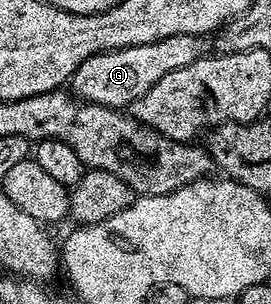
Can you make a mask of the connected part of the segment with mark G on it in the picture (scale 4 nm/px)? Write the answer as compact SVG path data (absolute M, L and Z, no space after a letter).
M173 35L164 37L155 43L121 47L119 51L99 51L97 55L88 57L75 69L68 83L73 94L84 103L95 103L101 107L115 109L129 108L140 97L160 81L160 77L168 77L176 69L184 69L203 58L201 35Z

